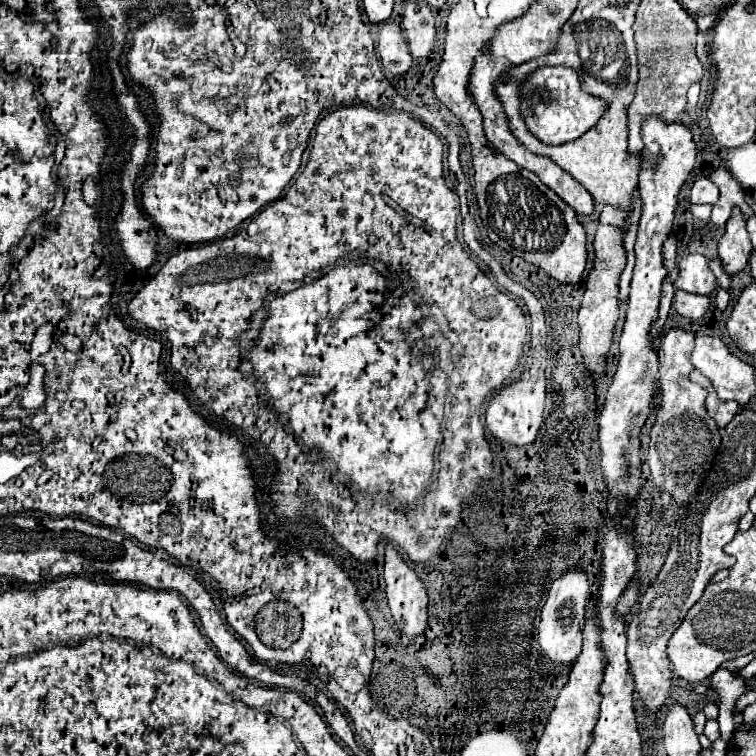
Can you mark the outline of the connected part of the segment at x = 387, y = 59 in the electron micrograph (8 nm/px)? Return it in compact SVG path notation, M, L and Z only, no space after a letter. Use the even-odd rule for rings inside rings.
M385 22L379 30L379 56L381 56L381 64L387 72L391 74L405 74L411 64L413 58L409 54L409 44L403 36L401 26L393 24L393 22Z

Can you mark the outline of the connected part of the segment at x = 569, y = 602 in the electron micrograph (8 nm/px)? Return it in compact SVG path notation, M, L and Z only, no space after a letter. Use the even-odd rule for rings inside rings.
M573 566L561 578L557 578L547 594L547 600L541 610L540 621L537 618L537 648L541 650L541 662L548 659L556 664L573 664L581 652L583 624L585 624L585 604L589 596L587 574Z

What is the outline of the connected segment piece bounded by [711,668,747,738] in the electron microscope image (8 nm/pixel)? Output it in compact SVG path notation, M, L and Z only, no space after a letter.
M719 668L713 678L711 678L711 688L721 696L721 706L719 706L719 728L723 738L733 736L733 722L729 722L729 712L735 708L737 698L747 690L747 680L745 678L735 678L729 674L729 670Z

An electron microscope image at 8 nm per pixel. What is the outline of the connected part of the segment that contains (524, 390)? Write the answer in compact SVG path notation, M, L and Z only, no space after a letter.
M527 368L519 382L503 388L499 394L493 396L493 400L487 406L485 424L489 432L507 444L515 446L527 446L533 444L541 424L543 424L543 412L545 412L545 398L547 398L547 378L545 368Z

